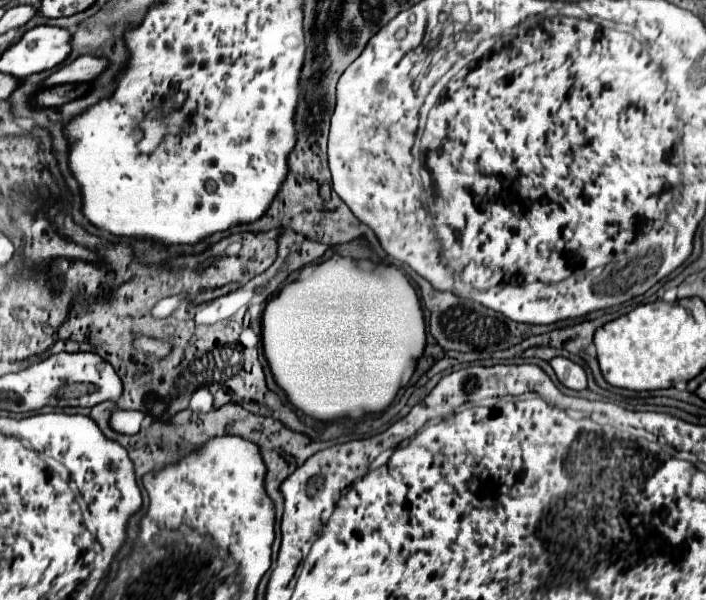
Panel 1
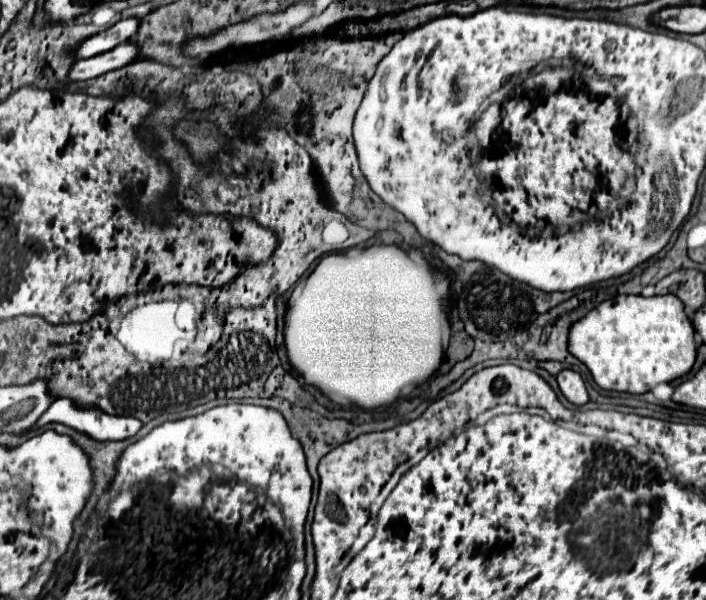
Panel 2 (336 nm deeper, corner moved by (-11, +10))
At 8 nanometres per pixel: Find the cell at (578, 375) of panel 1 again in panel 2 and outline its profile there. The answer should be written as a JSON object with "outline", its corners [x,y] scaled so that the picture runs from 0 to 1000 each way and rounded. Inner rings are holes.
{"outline":[[[796,617],[788,627],[788,633],[790,633],[790,643],[805,670],[810,670],[813,677],[827,677],[833,670],[833,653],[830,653],[830,643],[827,643],[819,620]]]}

